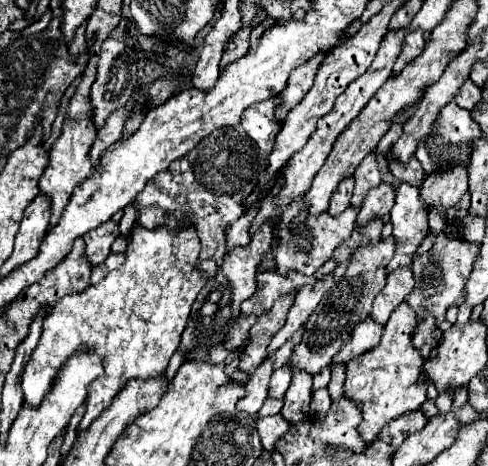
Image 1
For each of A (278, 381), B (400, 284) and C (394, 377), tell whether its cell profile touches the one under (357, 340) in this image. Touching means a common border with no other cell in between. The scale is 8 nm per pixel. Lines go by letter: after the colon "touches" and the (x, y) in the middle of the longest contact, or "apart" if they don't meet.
A: apart
B: touches (376, 321)
C: touches (370, 349)

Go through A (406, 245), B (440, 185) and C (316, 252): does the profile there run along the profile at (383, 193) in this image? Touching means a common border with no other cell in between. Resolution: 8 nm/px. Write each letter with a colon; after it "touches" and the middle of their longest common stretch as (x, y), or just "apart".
A: touches (393, 202)
B: apart
C: touches (355, 218)

